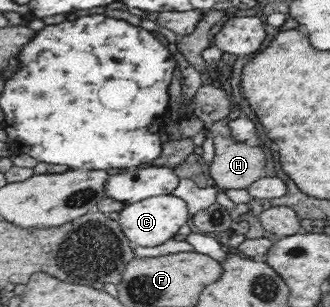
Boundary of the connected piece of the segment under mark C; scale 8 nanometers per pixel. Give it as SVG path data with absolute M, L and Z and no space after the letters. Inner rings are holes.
M174 195L155 196L129 206L126 205L119 214L118 223L134 247L159 246L173 239L181 226L189 224L191 216L186 203Z

